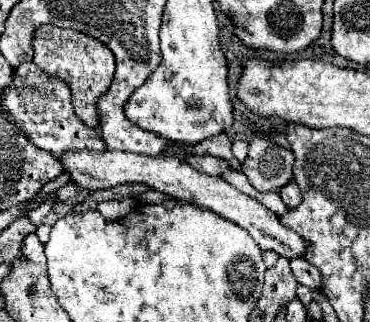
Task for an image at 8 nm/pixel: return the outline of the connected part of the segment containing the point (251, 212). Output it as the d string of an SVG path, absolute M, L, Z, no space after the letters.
M111 150L67 152L61 158L61 162L63 162L65 170L71 174L71 182L75 182L81 188L101 190L101 188L113 188L113 186L125 184L125 182L141 182L141 184L161 190L177 200L191 202L201 208L209 208L209 210L217 212L219 216L239 224L241 228L245 228L251 234L251 238L259 244L261 250L275 250L279 256L289 258L289 260L303 256L303 252L307 252L307 242L297 232L291 232L291 228L285 228L277 214L273 214L269 208L259 204L255 198L239 192L237 188L227 184L223 178L201 174L201 172L193 170L187 162L179 162L175 158L165 158L165 156L149 158L143 154L111 152Z

